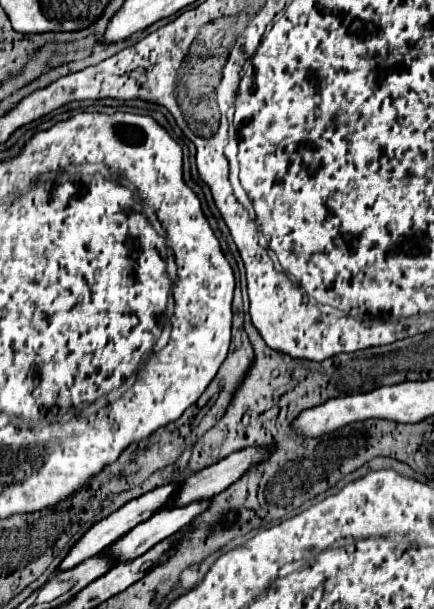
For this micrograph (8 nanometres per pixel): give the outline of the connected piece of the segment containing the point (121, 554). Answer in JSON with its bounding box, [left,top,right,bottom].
[105,498,211,562]

